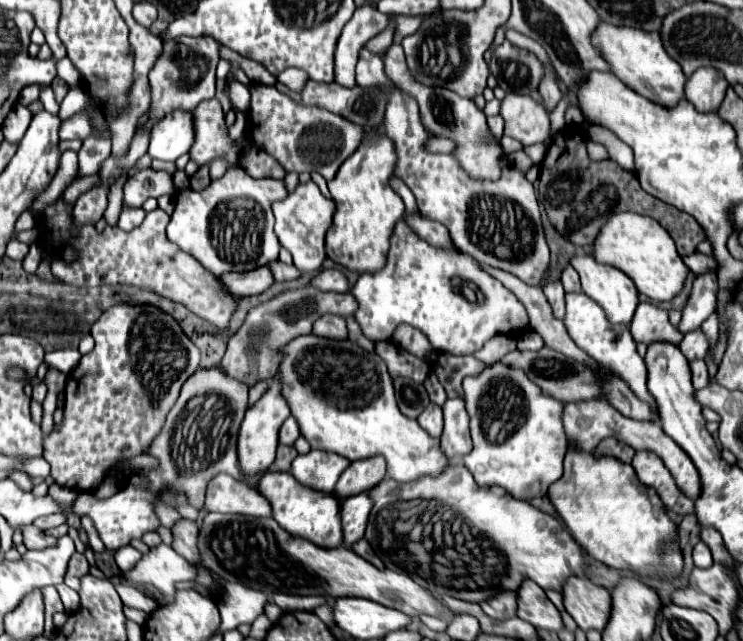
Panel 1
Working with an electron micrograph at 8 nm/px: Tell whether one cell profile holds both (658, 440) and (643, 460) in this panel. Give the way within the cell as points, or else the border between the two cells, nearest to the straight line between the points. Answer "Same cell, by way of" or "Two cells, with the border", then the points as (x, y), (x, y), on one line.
Two cells, with the border (635, 450), (650, 450), (658, 455), (674, 476), (678, 487), (690, 499), (694, 500)

